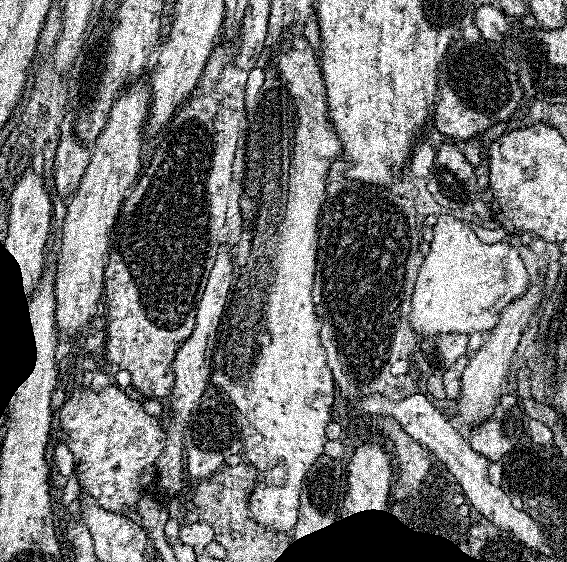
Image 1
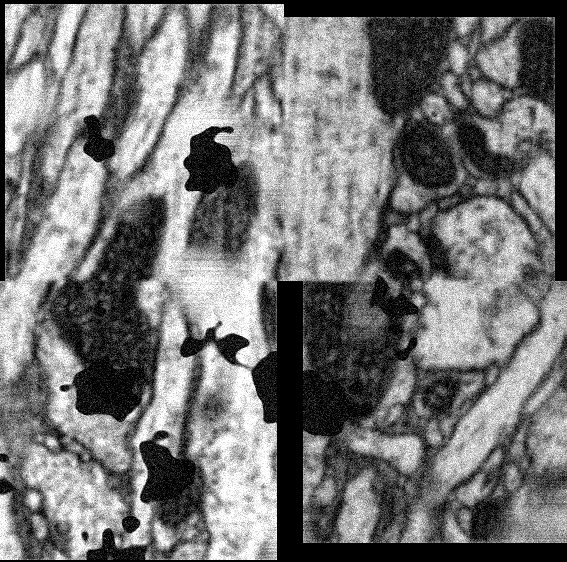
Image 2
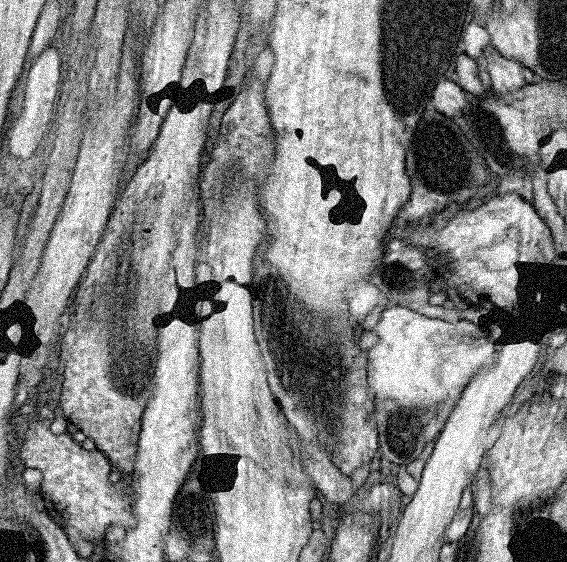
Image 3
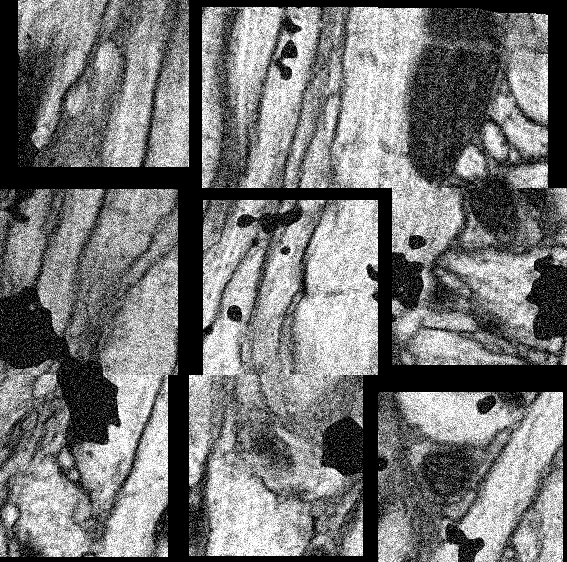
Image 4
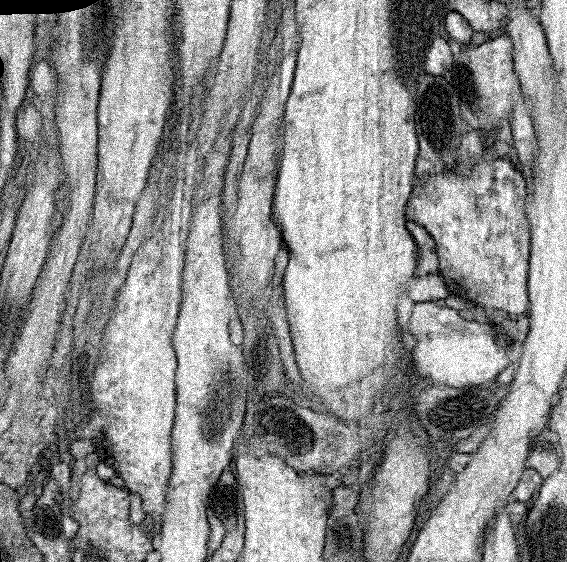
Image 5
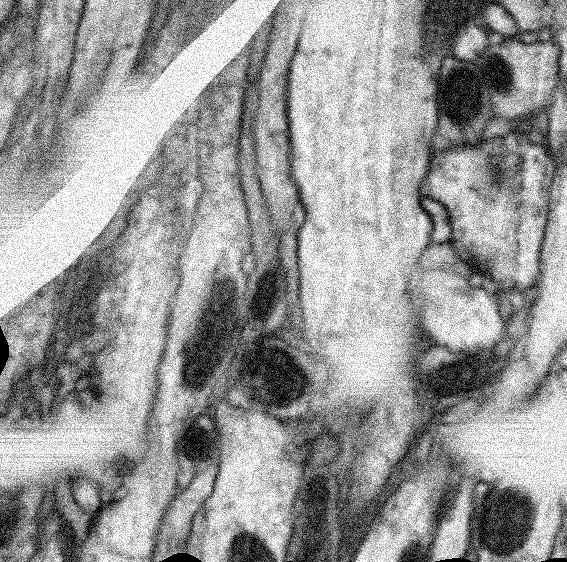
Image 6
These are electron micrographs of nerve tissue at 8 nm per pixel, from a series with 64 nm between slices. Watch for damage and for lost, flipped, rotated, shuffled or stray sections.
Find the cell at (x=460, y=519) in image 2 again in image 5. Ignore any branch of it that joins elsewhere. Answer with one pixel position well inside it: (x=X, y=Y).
(x=517, y=509)

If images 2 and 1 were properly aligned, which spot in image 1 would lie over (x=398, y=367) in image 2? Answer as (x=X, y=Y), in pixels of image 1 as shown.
(x=398, y=319)

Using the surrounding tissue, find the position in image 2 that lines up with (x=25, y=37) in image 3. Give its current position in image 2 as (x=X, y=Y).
(x=9, y=45)

